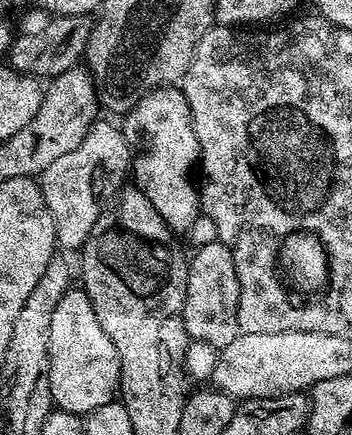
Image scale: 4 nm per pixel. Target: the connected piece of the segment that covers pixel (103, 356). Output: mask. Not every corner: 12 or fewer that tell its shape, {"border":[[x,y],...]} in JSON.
{"border":[[83,287],[50,318],[61,412],[113,403],[120,359]]}

